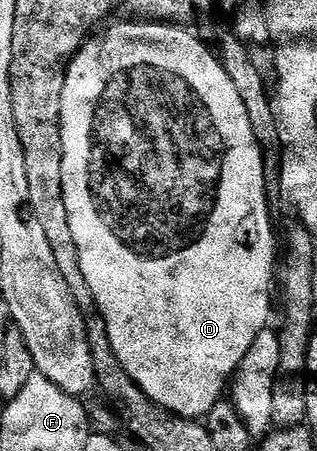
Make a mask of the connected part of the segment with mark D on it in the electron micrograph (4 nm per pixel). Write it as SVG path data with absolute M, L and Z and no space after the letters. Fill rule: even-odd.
M126 20L126 21L127 21L127 22L125 22L125 23L123 23L123 24L117 24L117 25L115 25L115 26L113 26L113 27L111 27L111 28L109 28L109 29L107 29L107 30L106 30L106 31L105 31L105 32L103 32L103 33L101 33L101 34L99 34L99 33L96 33L96 34L95 34L95 35L94 35L94 37L92 37L92 38L91 38L91 39L90 39L90 40L88 40L88 41L86 41L86 42L84 42L84 44L83 44L83 46L82 46L82 48L81 48L81 50L80 50L80 51L79 51L79 53L78 53L78 54L76 54L76 55L75 55L75 58L74 58L74 59L73 59L73 60L72 60L72 62L71 62L71 64L70 64L70 67L69 67L69 68L68 68L68 70L67 70L67 72L66 72L66 80L65 80L65 84L64 84L64 86L63 86L63 92L61 92L61 138L62 138L62 168L61 168L61 176L62 176L62 177L63 177L63 195L64 195L64 196L65 196L65 212L69 212L69 228L70 228L70 229L71 229L71 231L73 231L73 240L74 240L74 241L75 241L75 243L76 243L76 244L77 244L77 256L81 256L81 272L85 272L85 284L89 284L89 288L90 288L90 289L91 289L91 291L92 291L92 292L93 292L93 296L94 296L94 297L95 297L95 307L97 307L97 309L99 309L99 315L100 315L100 316L102 316L102 318L103 318L103 319L104 319L104 320L105 320L105 328L106 328L106 329L107 329L107 331L108 331L108 332L109 332L109 340L110 340L110 341L111 341L111 347L112 347L112 348L113 348L113 352L114 352L114 353L115 353L115 355L116 355L116 356L117 356L117 360L118 360L118 361L119 361L119 363L120 363L120 364L121 364L121 368L125 368L125 372L126 372L126 373L127 373L127 375L128 375L128 376L130 376L130 377L131 377L131 378L132 378L132 380L134 380L134 382L135 382L135 383L137 383L137 384L138 384L138 385L139 385L139 387L140 387L140 388L141 388L141 392L145 392L145 396L149 396L149 400L153 400L153 401L154 401L154 402L155 402L155 403L156 403L156 404L157 404L157 405L158 405L158 406L163 406L163 407L164 407L164 408L165 408L165 409L166 409L166 410L171 410L171 411L173 411L173 413L174 413L174 414L179 414L179 415L180 415L180 416L181 416L181 417L182 417L182 418L193 418L193 419L196 419L196 420L203 420L203 419L206 419L206 418L207 418L207 417L208 417L208 415L210 415L210 414L211 414L211 413L212 413L212 410L213 410L213 409L214 409L214 407L215 407L215 406L216 406L216 405L218 405L218 403L219 403L219 402L220 402L220 401L221 401L221 399L222 399L222 398L223 398L223 397L224 397L224 394L223 394L223 389L225 389L225 391L226 391L226 390L227 390L227 389L228 389L228 386L229 386L229 383L230 383L230 382L231 382L231 381L232 381L232 379L233 379L233 378L234 378L234 377L235 377L235 372L236 372L236 370L237 370L237 368L238 368L238 366L239 366L239 365L240 365L240 364L241 364L241 362L242 362L242 361L243 361L243 359L244 359L244 358L245 358L245 356L246 356L246 353L247 353L247 352L249 352L249 348L251 348L251 347L252 347L252 345L253 345L253 340L256 340L256 338L257 338L257 336L258 336L258 334L259 334L259 333L260 333L260 332L261 332L261 331L263 331L263 330L265 330L265 329L268 329L268 326L269 326L269 323L270 323L270 322L267 322L267 321L269 321L269 320L270 320L270 318L271 318L271 289L273 289L273 288L274 288L274 289L276 289L276 286L277 286L277 259L278 259L278 258L279 258L279 257L280 257L280 254L281 254L281 242L280 242L280 239L279 239L279 242L278 242L278 240L277 240L277 239L275 239L275 228L274 228L274 226L273 226L273 225L272 225L272 224L271 224L271 212L270 212L270 210L269 210L269 206L268 206L268 204L267 204L267 178L266 178L266 176L265 176L265 175L263 175L263 157L265 157L265 151L264 151L264 149L263 149L263 147L262 147L262 146L260 146L260 145L259 145L259 141L257 141L257 140L256 140L256 138L255 138L255 134L254 134L254 133L253 133L253 132L252 132L252 122L251 122L251 121L250 121L250 120L249 120L249 114L248 114L248 109L247 109L247 107L246 107L246 106L245 106L245 104L244 104L244 101L243 101L243 99L242 99L242 98L241 98L241 92L240 92L240 91L239 91L239 89L238 89L238 88L237 88L237 84L233 84L233 80L231 80L231 79L230 79L230 78L229 78L229 72L227 72L227 71L226 71L226 70L225 70L225 68L224 68L224 67L223 67L223 63L222 63L222 62L220 62L220 61L219 61L219 59L218 59L218 57L217 57L217 56L216 56L216 53L215 53L215 52L214 52L214 49L213 49L213 48L212 48L212 47L211 47L211 46L210 46L210 45L209 45L209 44L208 44L208 43L207 43L207 42L206 42L206 41L203 41L203 40L201 40L201 38L199 38L199 36L198 36L198 35L195 35L195 34L194 34L194 33L193 33L193 32L192 32L192 31L191 31L191 33L190 33L190 32L189 32L189 31L190 31L190 29L187 29L187 28L186 28L186 27L178 27L178 26L172 26L172 25L171 25L171 24L170 24L170 23L159 23L159 22L148 22L148 21L146 21L146 20ZM90 58L95 58L95 66L93 66L93 65L91 65L91 62L90 62ZM223 160L227 160L227 182L223 182ZM181 174L187 174L187 178L197 178L197 210L199 210L199 212L201 212L201 214L199 214L199 212L197 212L197 216L205 216L205 218L203 218L203 224L201 224L201 226L203 226L203 228L199 228L199 230L201 230L201 234L199 234L199 236L197 236L197 238L199 238L199 240L198 240L198 243L197 243L197 244L196 244L196 245L192 245L192 246L190 246L190 247L187 247L187 246L185 246L185 245L184 245L184 243L183 243L183 241L182 241L182 240L181 240L181 234L179 234L179 235L177 235L177 236L175 236L175 232L179 232L179 231L178 231L178 230L175 230L175 228L178 228L178 226L175 226L175 216L171 216L171 214L178 214L178 212L179 212L179 206L177 206L177 202L175 202L175 204L173 204L173 202L169 202L169 200L167 200L167 198L179 198L179 176L181 176ZM244 186L245 186L245 187L246 187L246 194L247 194L247 195L248 195L248 198L247 198L247 201L246 201L246 203L245 203L245 205L243 205L243 203L242 203L242 202L227 202L227 194L231 194L231 198L235 198L235 194L239 194L239 190L243 190L243 187L244 187Z

